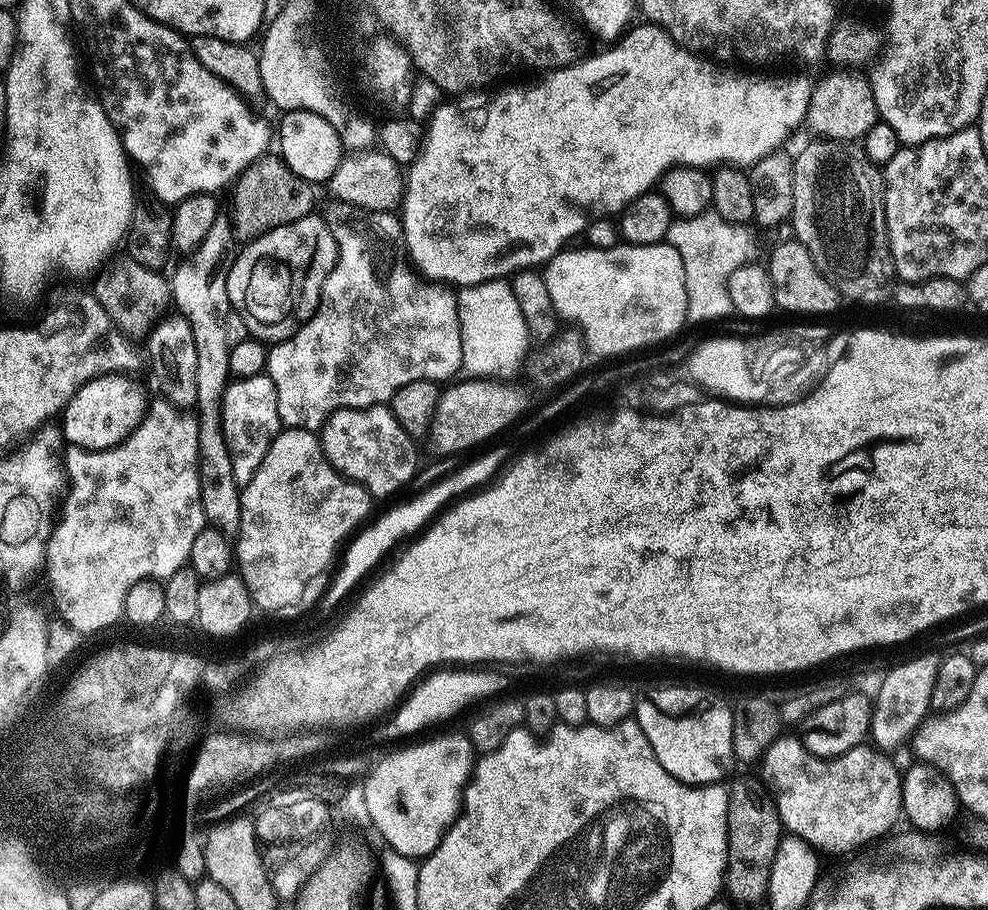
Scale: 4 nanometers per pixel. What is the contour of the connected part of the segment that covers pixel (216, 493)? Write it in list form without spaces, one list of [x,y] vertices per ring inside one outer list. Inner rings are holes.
[[[221,214],[214,218],[214,226],[210,226],[210,230],[206,233],[206,238],[202,238],[202,242],[195,250],[176,268],[176,273],[170,276],[172,286],[172,301],[174,308],[179,315],[186,318],[186,322],[190,322],[190,330],[194,330],[194,347],[198,350],[198,398],[196,399],[196,407],[194,409],[195,415],[200,415],[200,429],[197,430],[196,436],[194,434],[194,444],[197,448],[200,447],[200,472],[198,471],[198,487],[200,490],[200,510],[204,514],[205,521],[209,525],[220,529],[225,534],[236,534],[240,531],[240,493],[242,491],[241,485],[236,484],[234,478],[234,466],[231,465],[231,452],[227,448],[226,434],[223,432],[223,418],[222,418],[222,406],[224,405],[224,392],[228,389],[230,383],[230,350],[232,345],[229,344],[226,338],[226,318],[228,313],[232,311],[232,303],[228,297],[228,291],[226,290],[226,278],[228,277],[228,271],[232,265],[232,261],[235,260],[238,251],[238,241],[236,235],[232,233],[232,222],[227,215]]]

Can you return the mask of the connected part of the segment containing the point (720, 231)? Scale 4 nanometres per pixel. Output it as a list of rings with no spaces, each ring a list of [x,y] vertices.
[[[707,210],[696,216],[675,219],[668,231],[667,243],[682,256],[687,272],[687,321],[710,322],[735,311],[730,299],[729,280],[734,270],[749,263],[754,248],[745,225],[727,222],[716,211]]]

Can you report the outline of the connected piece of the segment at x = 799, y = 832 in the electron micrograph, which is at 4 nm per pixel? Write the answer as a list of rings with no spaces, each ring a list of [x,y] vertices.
[[[781,734],[766,750],[762,761],[765,776],[763,779],[770,785],[770,792],[775,799],[783,827],[791,835],[801,836],[820,854],[852,851],[855,853],[887,837],[895,829],[892,827],[898,822],[901,823],[904,810],[902,772],[899,767],[896,769],[895,762],[888,756],[891,755],[887,751],[868,742],[859,744],[854,750],[846,750],[846,754],[841,756],[815,756],[810,754],[810,750],[806,750],[803,739],[796,737],[795,740],[788,734]]]

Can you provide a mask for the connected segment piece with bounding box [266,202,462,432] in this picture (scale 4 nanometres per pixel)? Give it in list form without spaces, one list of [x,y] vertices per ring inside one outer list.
[[[332,203],[334,204],[329,206],[328,212],[326,211],[326,219],[330,234],[334,234],[338,254],[336,255],[334,270],[330,270],[326,282],[322,286],[320,304],[316,307],[315,314],[289,340],[273,343],[268,348],[266,374],[274,382],[274,390],[278,394],[278,414],[284,428],[305,428],[311,432],[316,432],[323,428],[324,423],[328,421],[328,416],[340,408],[372,408],[375,404],[387,405],[391,401],[392,395],[402,386],[406,386],[406,382],[418,382],[419,380],[448,382],[455,377],[452,376],[455,372],[461,371],[462,334],[458,322],[457,293],[449,285],[425,278],[410,263],[410,257],[404,245],[401,217],[390,212],[367,212],[364,208],[359,208],[353,204]]]

